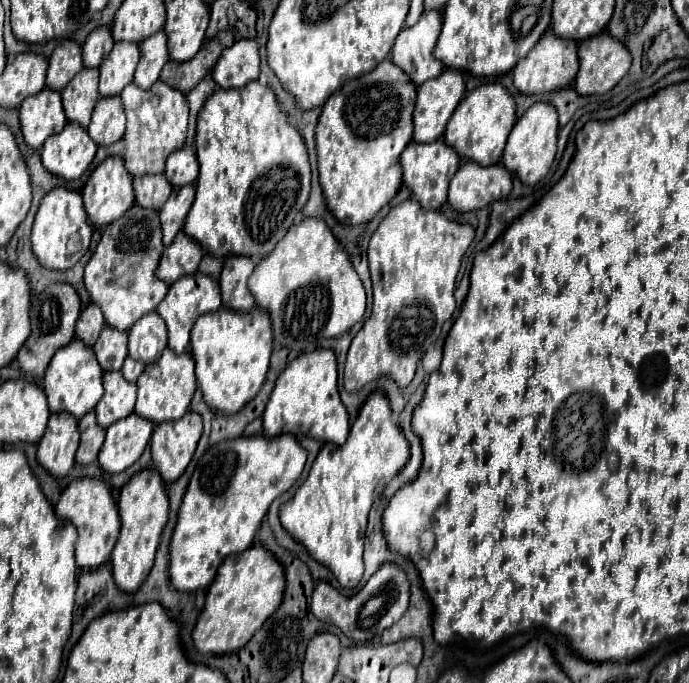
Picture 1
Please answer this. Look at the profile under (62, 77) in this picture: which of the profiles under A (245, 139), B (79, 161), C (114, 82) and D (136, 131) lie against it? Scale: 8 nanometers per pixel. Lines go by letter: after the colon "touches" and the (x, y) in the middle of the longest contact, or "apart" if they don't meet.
A: apart
B: apart
C: apart
D: apart

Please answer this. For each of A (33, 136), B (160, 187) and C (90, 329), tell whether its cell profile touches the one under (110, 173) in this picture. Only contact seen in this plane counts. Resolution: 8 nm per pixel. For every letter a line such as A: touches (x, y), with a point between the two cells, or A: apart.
A: apart
B: touches (133, 190)
C: apart

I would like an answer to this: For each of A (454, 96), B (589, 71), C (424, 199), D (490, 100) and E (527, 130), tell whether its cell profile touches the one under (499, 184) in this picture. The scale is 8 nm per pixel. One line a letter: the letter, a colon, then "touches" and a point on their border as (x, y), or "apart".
A: apart
B: apart
C: touches (451, 179)
D: touches (479, 163)
E: touches (506, 168)

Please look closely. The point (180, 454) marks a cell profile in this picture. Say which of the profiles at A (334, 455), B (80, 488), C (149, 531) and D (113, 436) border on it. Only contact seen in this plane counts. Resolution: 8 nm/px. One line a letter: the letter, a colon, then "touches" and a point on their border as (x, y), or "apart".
A: apart
B: apart
C: touches (160, 474)
D: touches (152, 434)

